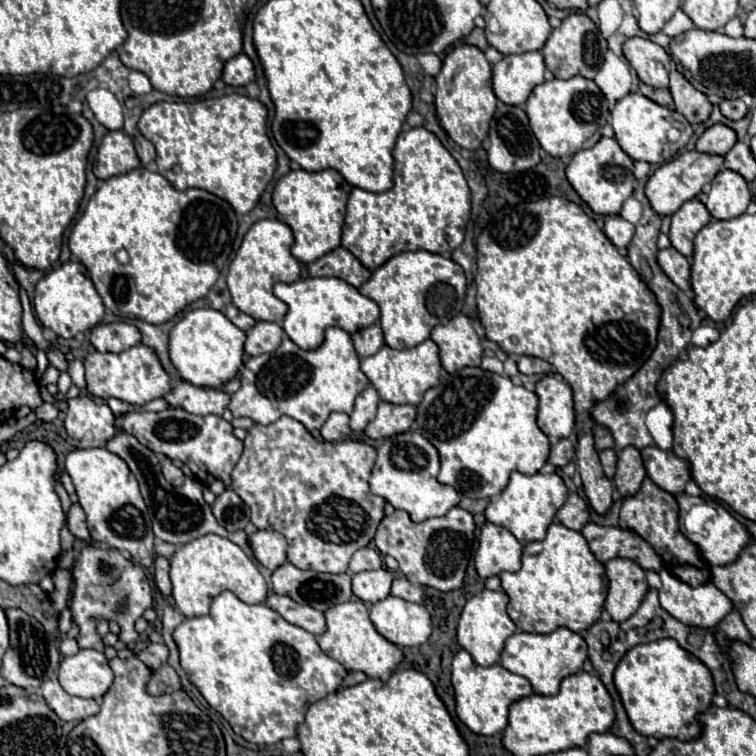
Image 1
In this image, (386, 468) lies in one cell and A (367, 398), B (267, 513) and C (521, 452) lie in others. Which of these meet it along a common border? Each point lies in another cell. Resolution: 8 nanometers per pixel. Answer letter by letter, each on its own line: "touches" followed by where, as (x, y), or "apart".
A: apart
B: touches (369, 479)
C: touches (439, 461)

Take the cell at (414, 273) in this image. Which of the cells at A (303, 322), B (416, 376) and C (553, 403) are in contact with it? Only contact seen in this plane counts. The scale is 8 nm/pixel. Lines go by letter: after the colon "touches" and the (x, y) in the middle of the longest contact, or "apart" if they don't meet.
A: touches (373, 300)
B: touches (406, 347)
C: apart

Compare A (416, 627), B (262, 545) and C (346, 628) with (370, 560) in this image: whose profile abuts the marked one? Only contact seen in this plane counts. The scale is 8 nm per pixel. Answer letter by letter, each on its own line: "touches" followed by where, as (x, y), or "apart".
A: apart
B: apart
C: apart

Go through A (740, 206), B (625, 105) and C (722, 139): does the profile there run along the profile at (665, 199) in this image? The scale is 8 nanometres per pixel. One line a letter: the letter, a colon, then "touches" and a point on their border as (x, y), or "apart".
A: touches (714, 177)
B: touches (666, 160)
C: touches (708, 153)

